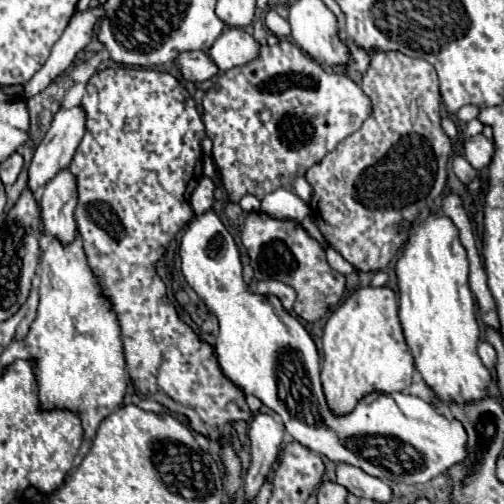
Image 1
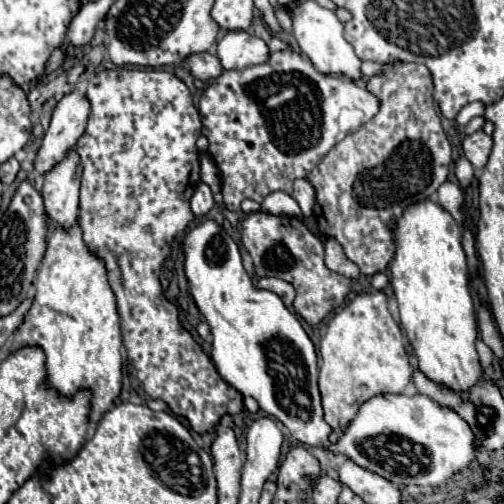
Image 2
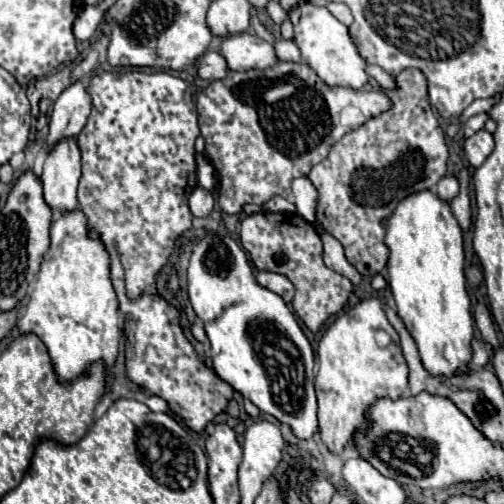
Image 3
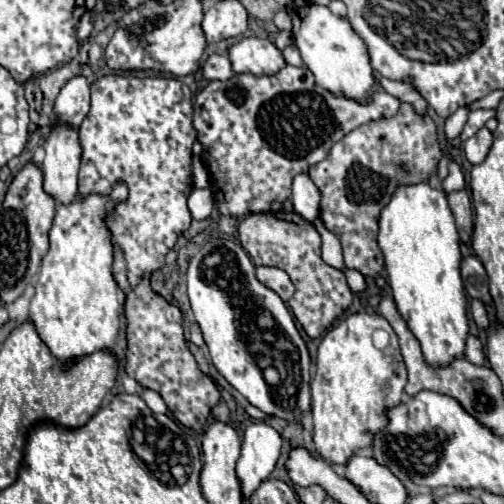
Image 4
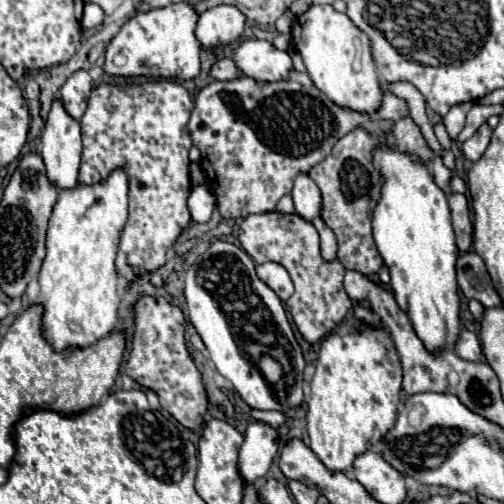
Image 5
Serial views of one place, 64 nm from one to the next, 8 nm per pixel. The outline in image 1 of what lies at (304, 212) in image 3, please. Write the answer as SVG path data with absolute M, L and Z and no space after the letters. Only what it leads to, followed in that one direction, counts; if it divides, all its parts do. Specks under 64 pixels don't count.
M294 178L294 184L292 184L296 196L300 196L300 200L304 204L310 204L310 196L312 196L312 186L306 182L306 178Z

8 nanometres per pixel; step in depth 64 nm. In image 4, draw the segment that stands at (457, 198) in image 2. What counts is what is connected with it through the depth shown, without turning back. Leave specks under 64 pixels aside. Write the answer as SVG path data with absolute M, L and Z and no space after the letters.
M450 160L448 162L448 178L442 182L442 190L444 192L454 192L454 190L462 190L466 184L464 184L464 176L462 176L462 170L460 170L460 166L454 162L454 160Z

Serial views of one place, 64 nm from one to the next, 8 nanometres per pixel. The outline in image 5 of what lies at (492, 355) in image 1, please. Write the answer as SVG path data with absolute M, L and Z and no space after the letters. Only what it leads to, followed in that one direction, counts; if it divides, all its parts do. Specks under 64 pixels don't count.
M466 328L460 330L460 336L454 344L454 352L464 358L464 360L480 360L482 358L482 348L480 348L480 342L478 342L478 336Z

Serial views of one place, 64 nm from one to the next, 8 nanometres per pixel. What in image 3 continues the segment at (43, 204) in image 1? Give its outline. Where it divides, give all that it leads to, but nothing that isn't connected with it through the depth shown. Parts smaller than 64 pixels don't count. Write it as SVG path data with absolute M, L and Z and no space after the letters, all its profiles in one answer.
M62 138L48 152L44 172L44 198L56 212L74 210L78 206L76 188L80 180L80 150L76 138Z

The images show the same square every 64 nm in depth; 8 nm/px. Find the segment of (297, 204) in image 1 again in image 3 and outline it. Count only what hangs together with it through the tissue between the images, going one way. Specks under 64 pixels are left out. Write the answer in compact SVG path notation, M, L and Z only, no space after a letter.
M276 196L264 206L264 210L270 210L270 212L296 212L296 206L292 202L288 202L286 198Z

